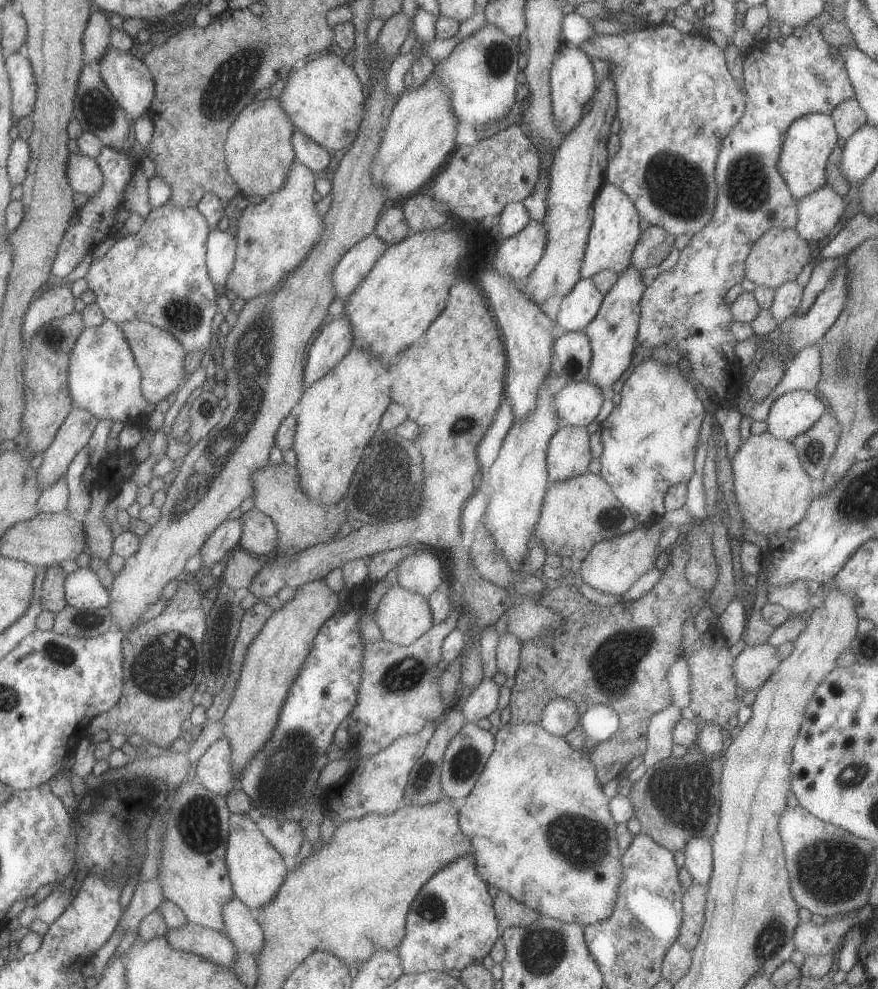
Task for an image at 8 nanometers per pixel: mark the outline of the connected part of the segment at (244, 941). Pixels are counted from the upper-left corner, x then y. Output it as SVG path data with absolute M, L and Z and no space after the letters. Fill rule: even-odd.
M232 896L222 908L225 934L238 951L253 955L264 946L264 933L255 916L255 912L236 896Z

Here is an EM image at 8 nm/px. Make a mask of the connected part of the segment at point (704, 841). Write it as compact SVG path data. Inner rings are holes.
M702 836L690 838L685 848L685 867L692 875L694 883L708 886L712 871L712 846L708 838Z

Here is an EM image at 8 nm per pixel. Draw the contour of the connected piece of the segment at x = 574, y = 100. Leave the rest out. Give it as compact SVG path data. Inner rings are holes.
M565 44L560 47L557 59L554 59L552 70L550 70L550 90L552 97L552 114L554 114L554 122L556 128L566 136L574 130L584 114L584 106L588 101L594 98L598 87L597 76L592 64L592 59L586 56L579 47L569 46Z

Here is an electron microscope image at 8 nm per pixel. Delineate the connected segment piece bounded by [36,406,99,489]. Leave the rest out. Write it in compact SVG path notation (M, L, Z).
M73 406L70 414L58 429L54 442L42 453L44 461L37 468L38 484L42 489L52 486L66 475L70 462L80 449L87 446L98 424L94 414Z

